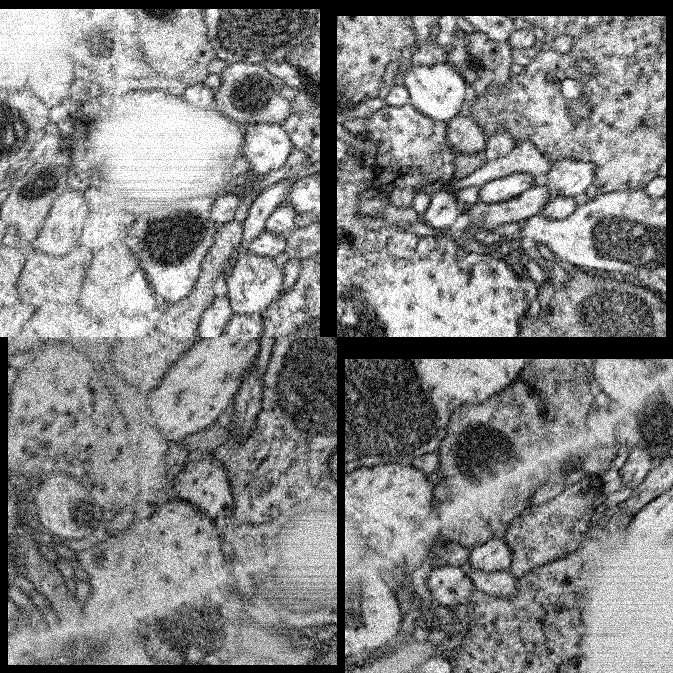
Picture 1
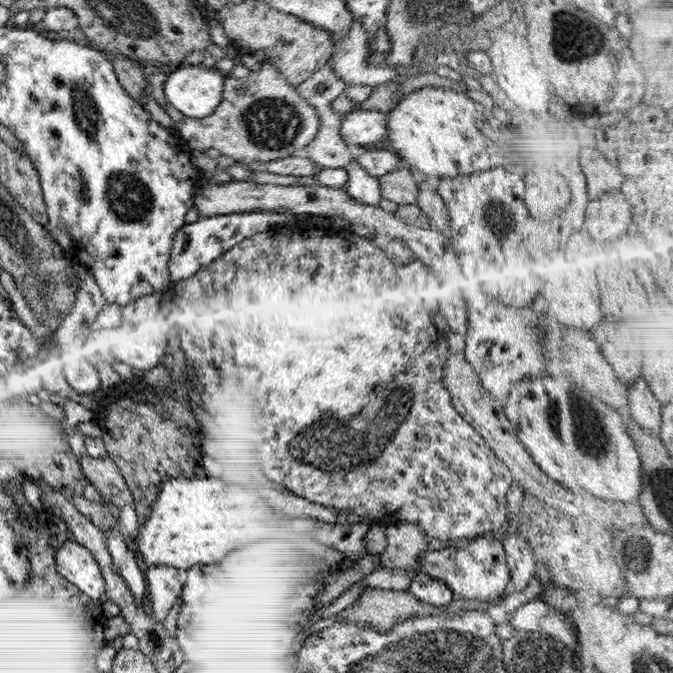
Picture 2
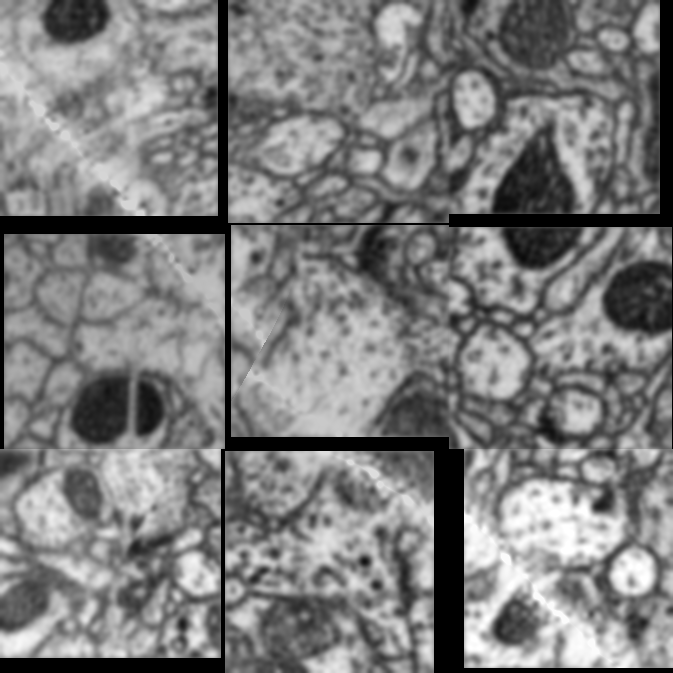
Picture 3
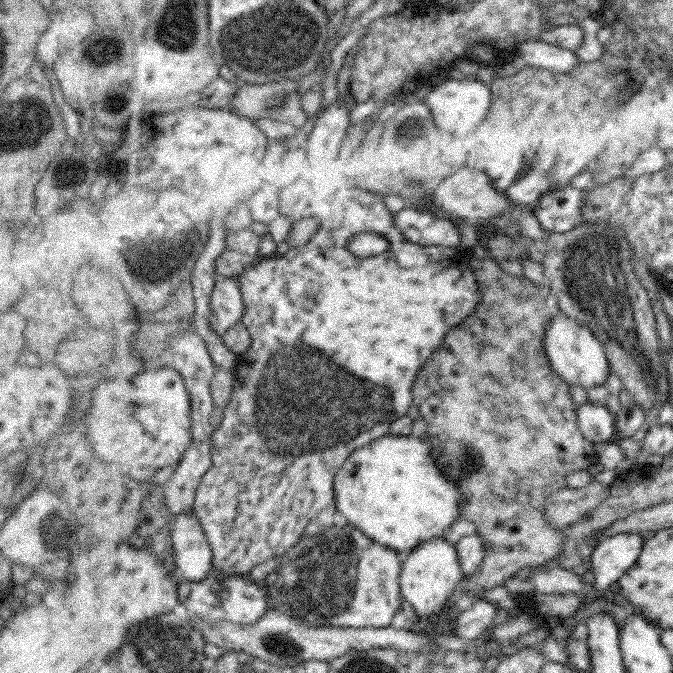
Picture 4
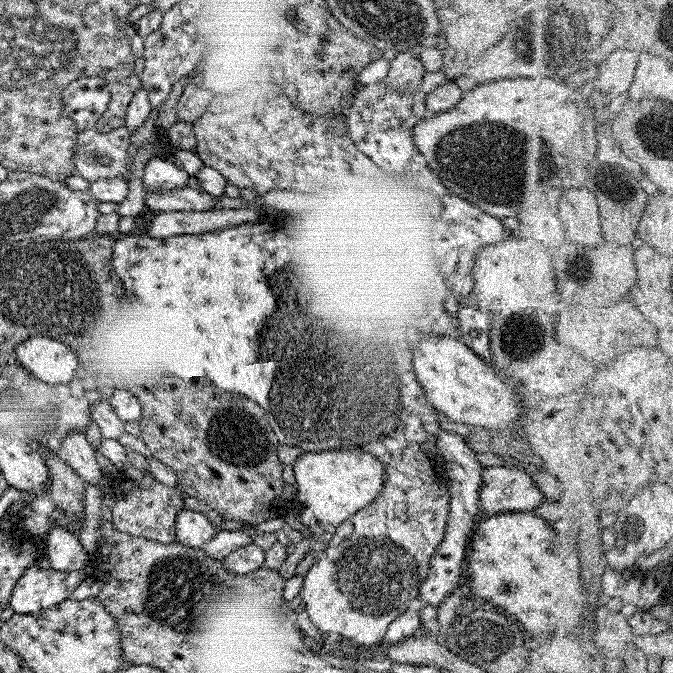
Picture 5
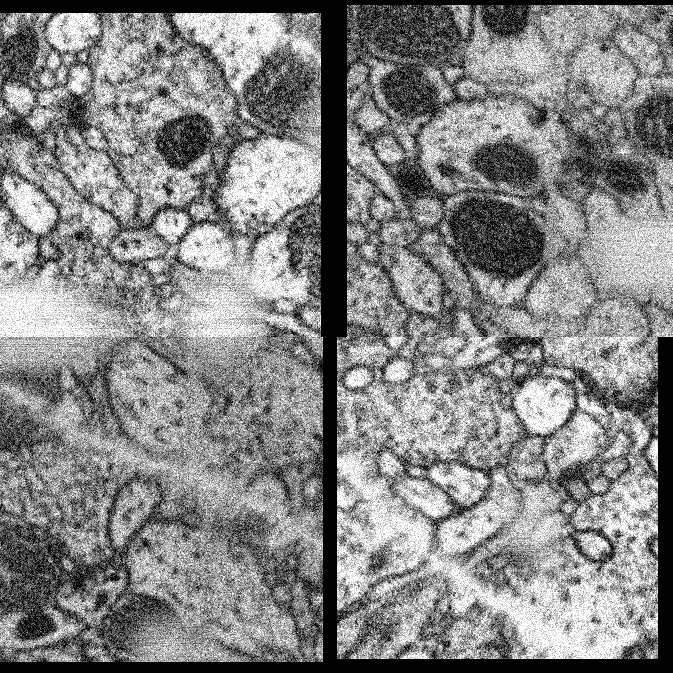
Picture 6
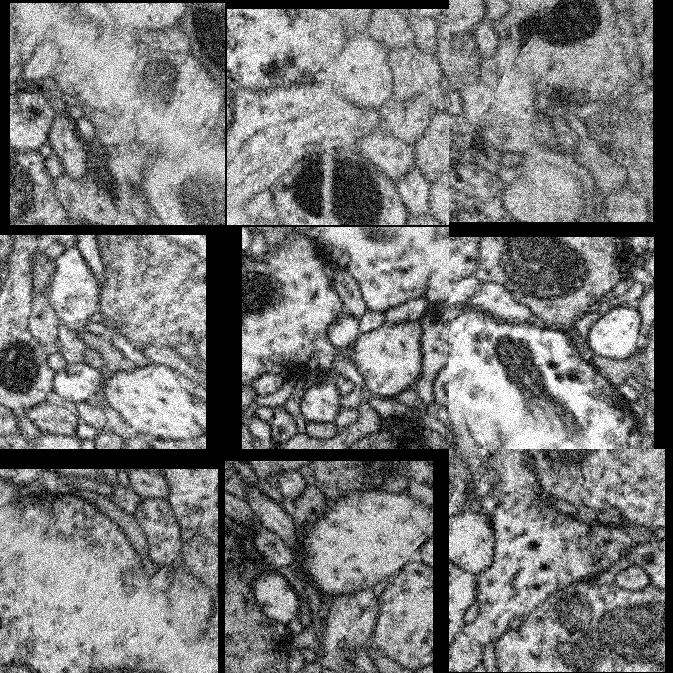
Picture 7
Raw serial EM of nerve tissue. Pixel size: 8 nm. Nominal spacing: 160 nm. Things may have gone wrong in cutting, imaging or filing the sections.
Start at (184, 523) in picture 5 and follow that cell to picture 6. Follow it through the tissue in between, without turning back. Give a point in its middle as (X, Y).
(171, 224)

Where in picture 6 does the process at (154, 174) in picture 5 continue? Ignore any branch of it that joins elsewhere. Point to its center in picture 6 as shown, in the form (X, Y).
(465, 485)

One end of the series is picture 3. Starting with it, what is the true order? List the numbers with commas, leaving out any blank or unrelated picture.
3, 7, 2, 4, 6, 1, 5

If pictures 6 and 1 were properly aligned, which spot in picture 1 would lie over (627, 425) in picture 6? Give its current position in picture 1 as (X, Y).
(361, 119)

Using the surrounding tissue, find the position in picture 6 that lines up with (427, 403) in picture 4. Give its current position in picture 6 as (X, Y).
(214, 106)

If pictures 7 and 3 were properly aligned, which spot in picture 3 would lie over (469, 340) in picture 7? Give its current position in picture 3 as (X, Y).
(592, 106)

